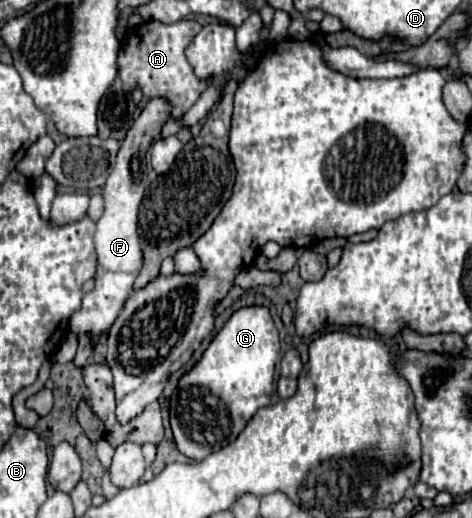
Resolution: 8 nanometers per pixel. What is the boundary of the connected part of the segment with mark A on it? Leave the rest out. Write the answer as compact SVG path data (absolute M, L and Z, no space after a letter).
M182 19L172 25L164 25L160 21L144 21L138 25L138 29L128 29L118 51L118 77L124 91L132 93L136 87L140 87L146 99L162 97L174 107L174 111L170 111L170 119L182 119L208 87L204 79L194 75L194 69L184 53L190 45L190 39L194 39L200 29L202 25L190 19Z

